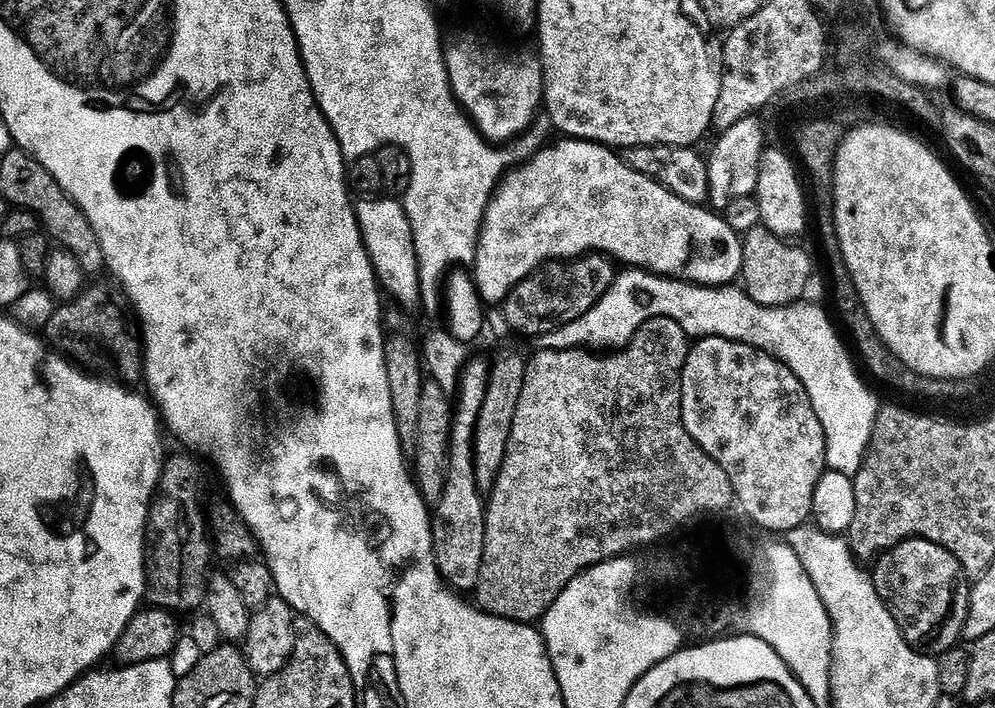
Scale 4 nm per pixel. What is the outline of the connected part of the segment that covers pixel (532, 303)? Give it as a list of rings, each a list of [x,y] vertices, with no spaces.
[[[598,252],[549,262],[535,268],[522,282],[518,282],[518,286],[507,289],[505,296],[508,297],[502,303],[502,315],[513,333],[533,338],[545,336],[574,322],[592,308],[617,275],[617,265]]]

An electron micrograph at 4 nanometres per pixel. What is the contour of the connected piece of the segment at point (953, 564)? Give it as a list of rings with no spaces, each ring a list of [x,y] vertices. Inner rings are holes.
[[[904,540],[877,556],[874,567],[870,572],[873,585],[894,622],[898,622],[898,630],[907,644],[916,650],[931,649],[936,654],[957,647],[962,636],[958,627],[962,616],[959,611],[952,612],[952,607],[956,604],[956,583],[962,579],[962,573],[958,558],[950,550],[929,540]]]

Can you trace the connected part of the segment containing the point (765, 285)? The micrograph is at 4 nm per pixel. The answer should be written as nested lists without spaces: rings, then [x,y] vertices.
[[[756,224],[743,237],[743,268],[741,283],[744,291],[754,302],[767,308],[784,307],[787,304],[803,301],[806,288],[812,276],[812,262],[809,256],[792,242],[787,242],[763,225]]]

